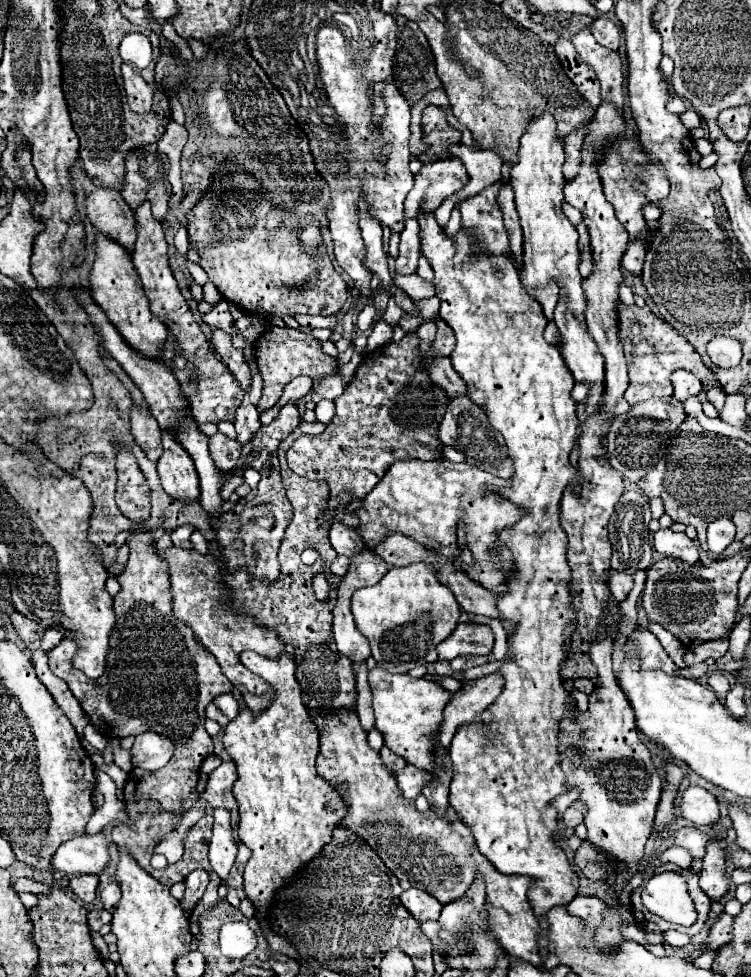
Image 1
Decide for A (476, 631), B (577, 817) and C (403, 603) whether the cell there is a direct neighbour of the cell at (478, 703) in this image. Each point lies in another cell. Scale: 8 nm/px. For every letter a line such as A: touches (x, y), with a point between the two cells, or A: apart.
A: apart
B: apart
C: apart

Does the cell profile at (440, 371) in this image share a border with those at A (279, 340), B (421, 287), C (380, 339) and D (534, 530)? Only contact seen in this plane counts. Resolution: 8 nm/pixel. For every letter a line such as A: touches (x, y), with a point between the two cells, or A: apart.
A: apart
B: apart
C: apart
D: touches (459, 375)

